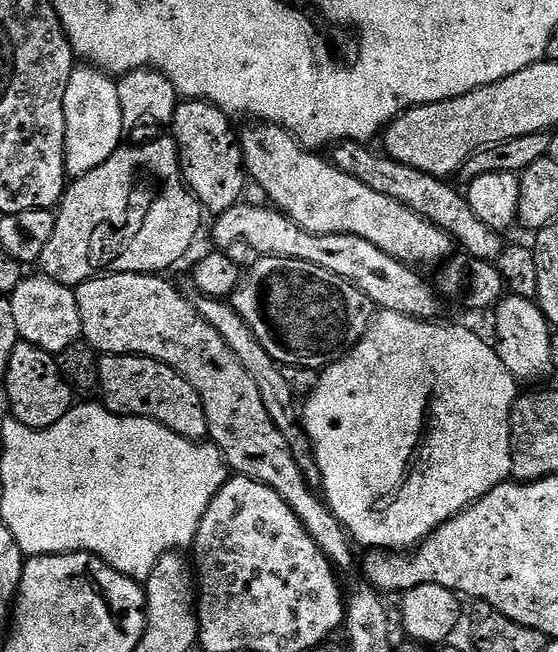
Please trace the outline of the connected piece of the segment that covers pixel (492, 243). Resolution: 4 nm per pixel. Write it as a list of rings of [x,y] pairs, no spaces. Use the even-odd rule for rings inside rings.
[[[342,140],[331,149],[330,162],[342,174],[350,174],[350,178],[358,178],[362,186],[370,186],[377,194],[386,194],[386,198],[394,198],[394,202],[402,202],[414,214],[426,218],[434,226],[451,236],[457,245],[460,244],[467,255],[479,260],[496,261],[506,246],[506,240],[499,232],[495,232],[474,210],[470,210],[467,195],[463,191],[455,192],[447,179],[431,176],[422,170],[414,170],[414,166],[406,166],[379,151],[371,152],[367,143],[358,140]]]

